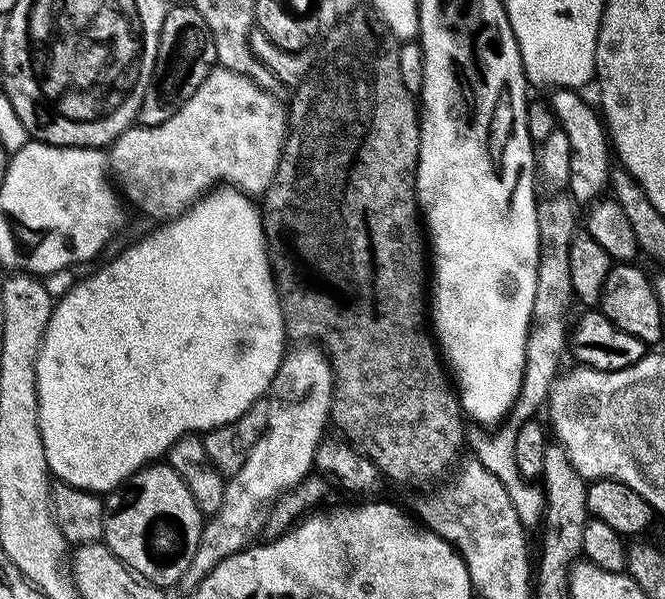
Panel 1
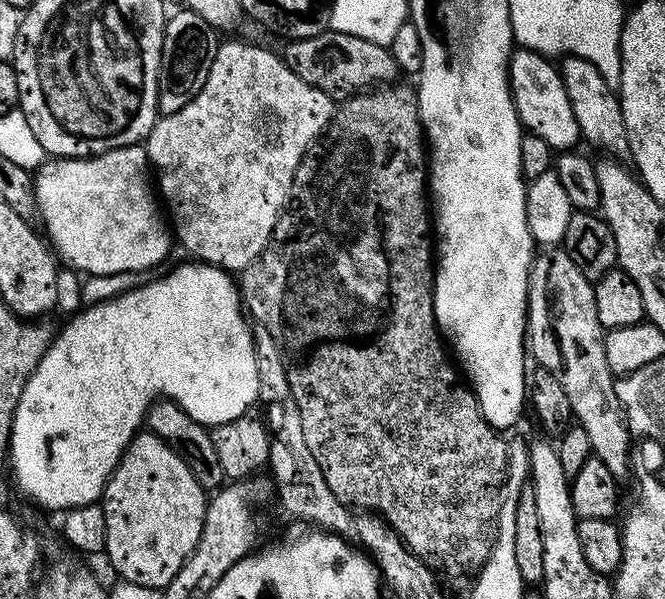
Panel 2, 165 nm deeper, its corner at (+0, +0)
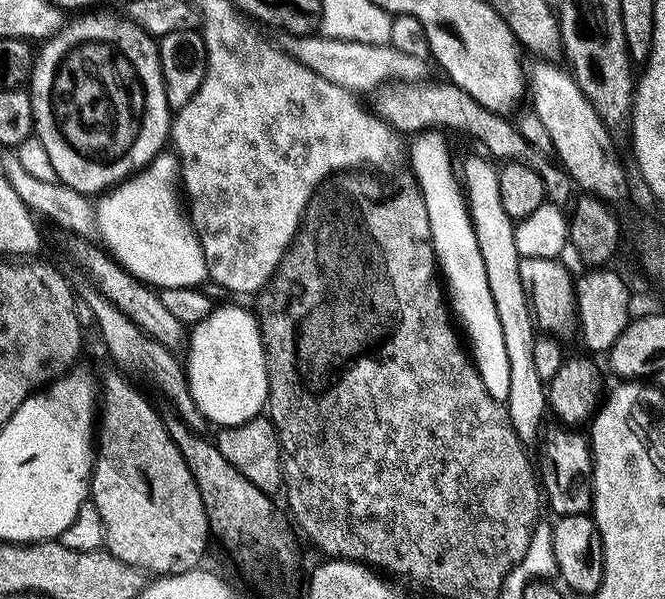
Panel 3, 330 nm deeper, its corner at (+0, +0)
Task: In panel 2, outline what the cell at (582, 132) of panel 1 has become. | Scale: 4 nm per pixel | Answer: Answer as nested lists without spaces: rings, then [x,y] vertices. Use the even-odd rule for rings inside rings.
[[[517,47],[508,62],[508,85],[512,88],[512,101],[518,118],[527,131],[538,134],[538,138],[546,138],[553,150],[572,150],[577,147],[576,143],[581,143],[578,122],[574,118],[574,110],[570,110],[570,98],[566,98],[566,86],[560,77],[559,67],[549,57],[529,48]]]

